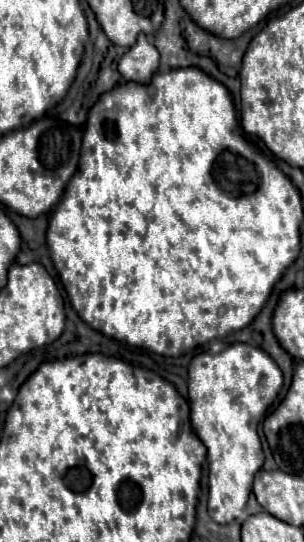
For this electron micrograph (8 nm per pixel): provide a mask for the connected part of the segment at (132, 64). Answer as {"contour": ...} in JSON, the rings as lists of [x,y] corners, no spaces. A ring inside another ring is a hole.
{"contour":[[[139,36],[127,54],[119,60],[119,72],[125,80],[149,82],[159,66],[159,52],[149,36]]]}

